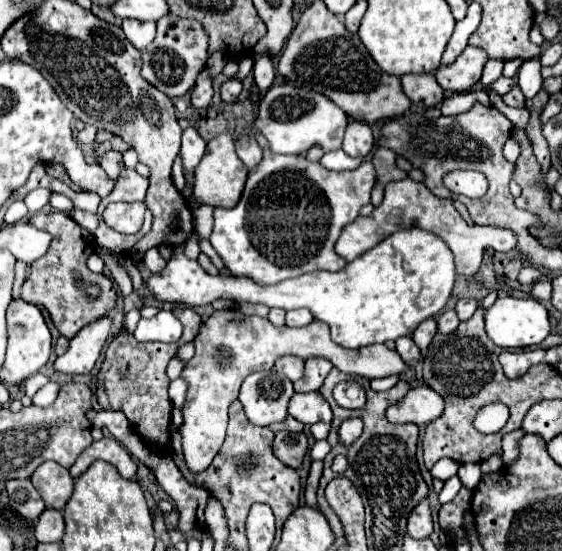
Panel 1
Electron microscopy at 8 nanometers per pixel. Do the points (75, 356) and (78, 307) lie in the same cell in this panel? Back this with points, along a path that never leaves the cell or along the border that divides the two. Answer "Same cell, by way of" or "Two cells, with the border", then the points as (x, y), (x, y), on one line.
Two cells, with the border (70, 339), (74, 338), (85, 326), (91, 325), (93, 322), (99, 321), (99, 318), (103, 318), (103, 316), (107, 315)

